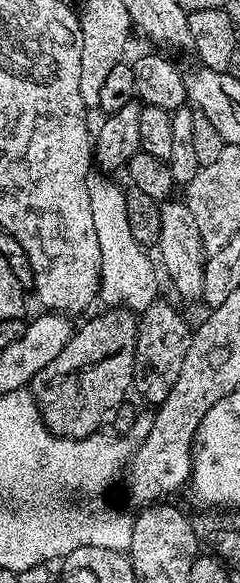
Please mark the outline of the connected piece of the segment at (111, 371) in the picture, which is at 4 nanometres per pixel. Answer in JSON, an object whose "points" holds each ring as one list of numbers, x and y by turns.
{"points":[[130,340,128,346,120,346,116,352,110,352,104,358,74,368,66,374,38,372,38,376,32,378,30,389,48,431,59,438,85,438,97,433,106,412,118,408,118,404,129,397,128,390,130,394,133,389,135,347,136,340]]}

